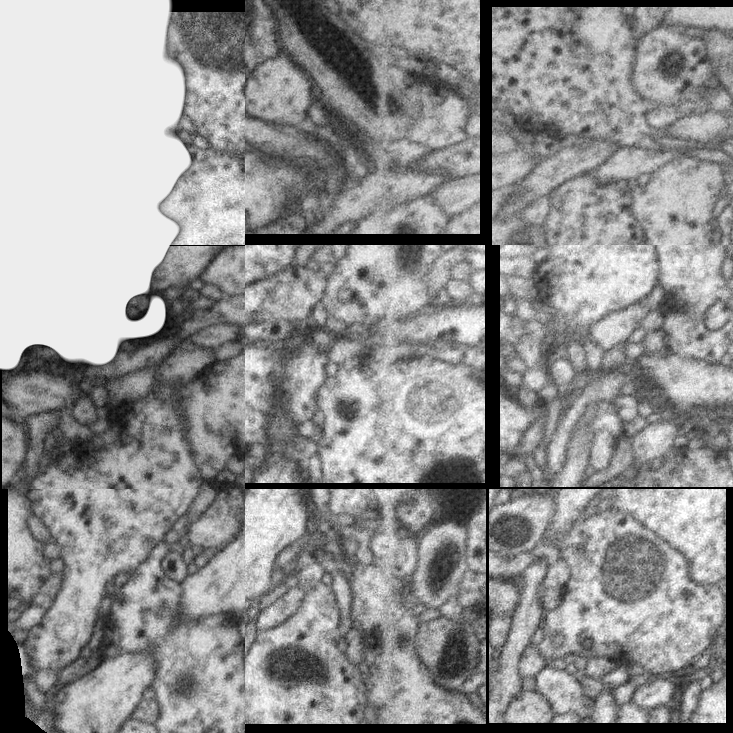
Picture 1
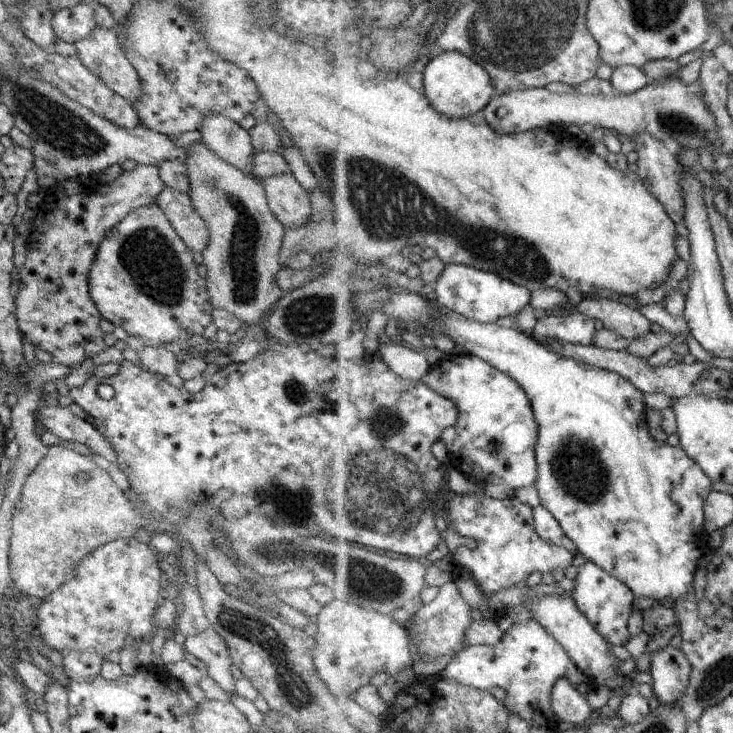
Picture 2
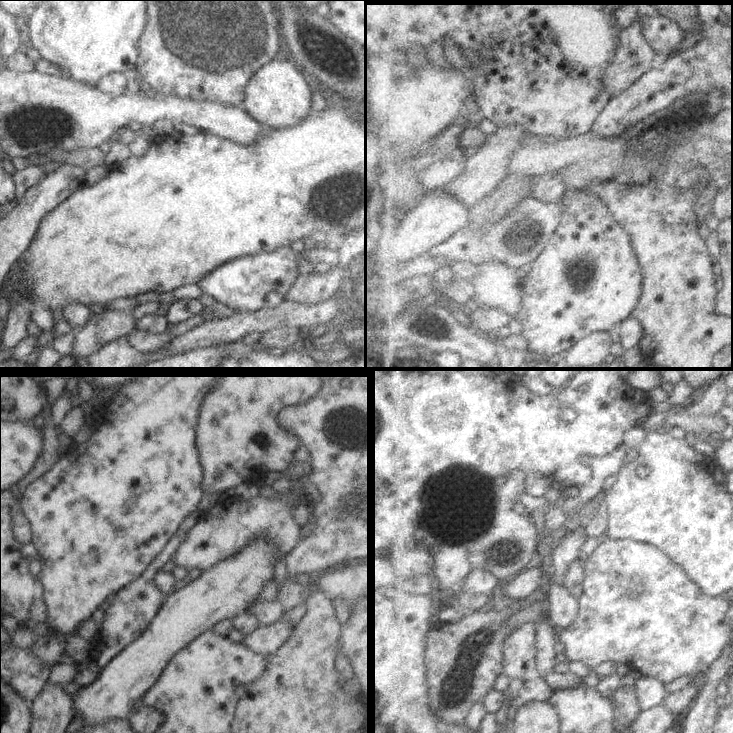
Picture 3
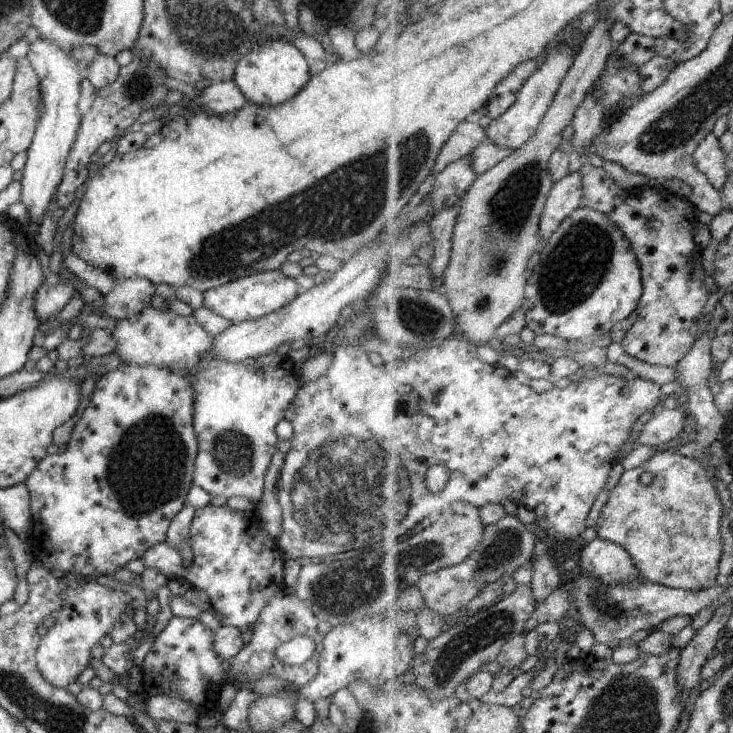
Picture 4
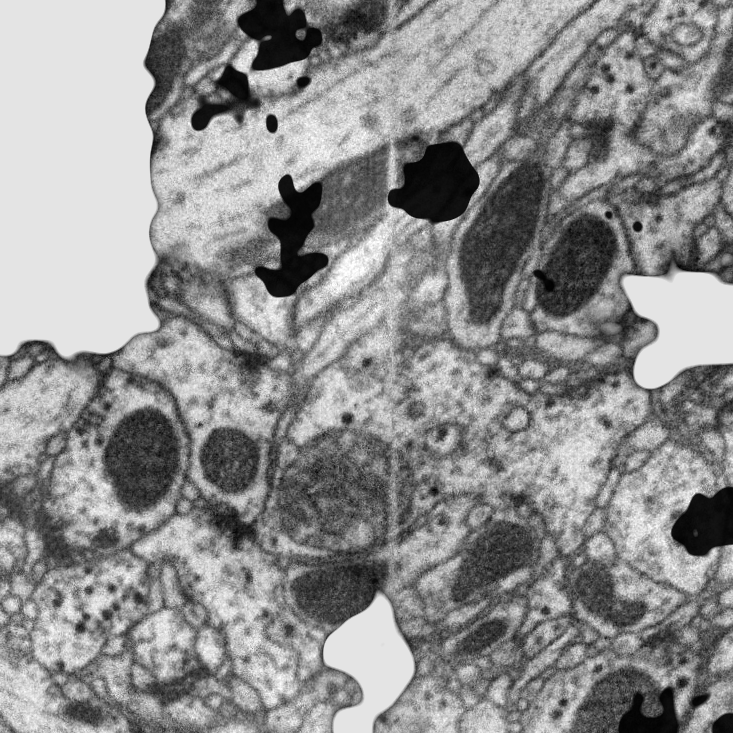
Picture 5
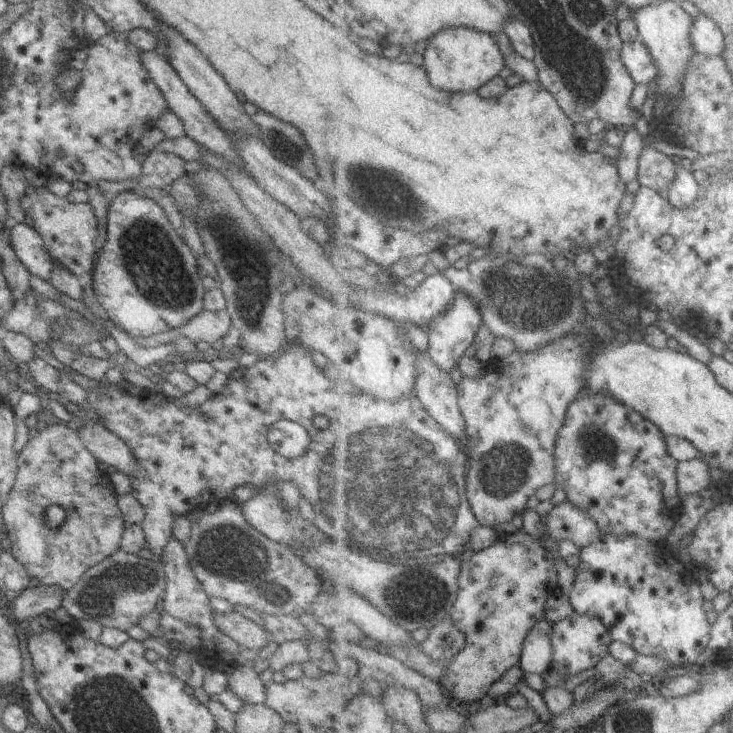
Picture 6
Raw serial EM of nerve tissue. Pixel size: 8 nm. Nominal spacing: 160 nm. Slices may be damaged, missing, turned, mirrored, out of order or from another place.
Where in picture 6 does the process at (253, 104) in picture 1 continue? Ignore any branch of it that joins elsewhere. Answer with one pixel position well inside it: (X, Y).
(462, 59)

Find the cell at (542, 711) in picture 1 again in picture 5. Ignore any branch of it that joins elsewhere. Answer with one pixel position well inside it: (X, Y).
(486, 727)

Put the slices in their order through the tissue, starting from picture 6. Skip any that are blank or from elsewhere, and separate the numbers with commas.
6, 5, 4, 2, 3, 1

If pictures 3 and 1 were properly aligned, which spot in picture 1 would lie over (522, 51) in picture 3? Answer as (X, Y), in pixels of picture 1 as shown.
(528, 53)

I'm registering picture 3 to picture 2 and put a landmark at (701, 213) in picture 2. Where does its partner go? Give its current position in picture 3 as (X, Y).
(28, 213)

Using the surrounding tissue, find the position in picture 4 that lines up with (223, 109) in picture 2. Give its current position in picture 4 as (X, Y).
(509, 109)

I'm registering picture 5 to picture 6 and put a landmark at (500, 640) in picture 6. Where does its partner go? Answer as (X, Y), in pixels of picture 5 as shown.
(232, 640)

